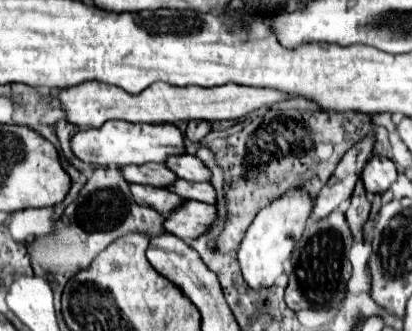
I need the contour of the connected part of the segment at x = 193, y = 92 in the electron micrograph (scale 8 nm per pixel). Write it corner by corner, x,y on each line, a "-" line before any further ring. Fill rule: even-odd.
89,81
81,83
69,89
63,89
59,95
59,103
67,113
67,121
81,127
81,129
93,129
101,127
105,121
111,119
123,119
131,123
179,123
179,121
191,121
191,119
207,119
207,121
223,121
223,119
239,119
251,113
253,109
259,109
263,105
273,105
277,101
285,99
285,93
273,91
273,89
259,89
259,87
245,87
245,85
219,85
219,87
177,87
169,83
153,83
139,95
131,95
123,91
121,87

